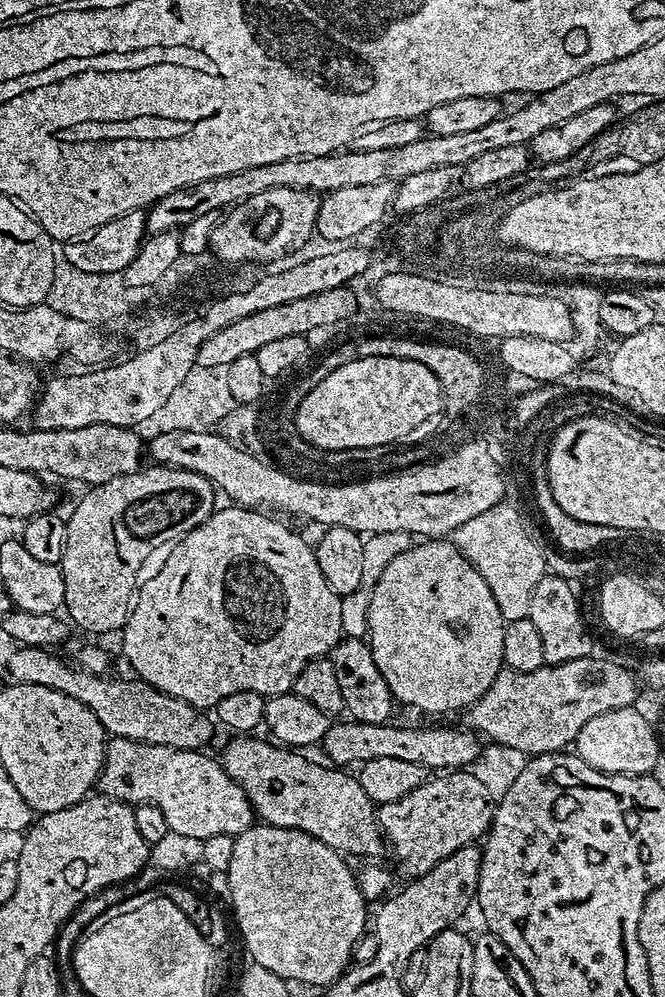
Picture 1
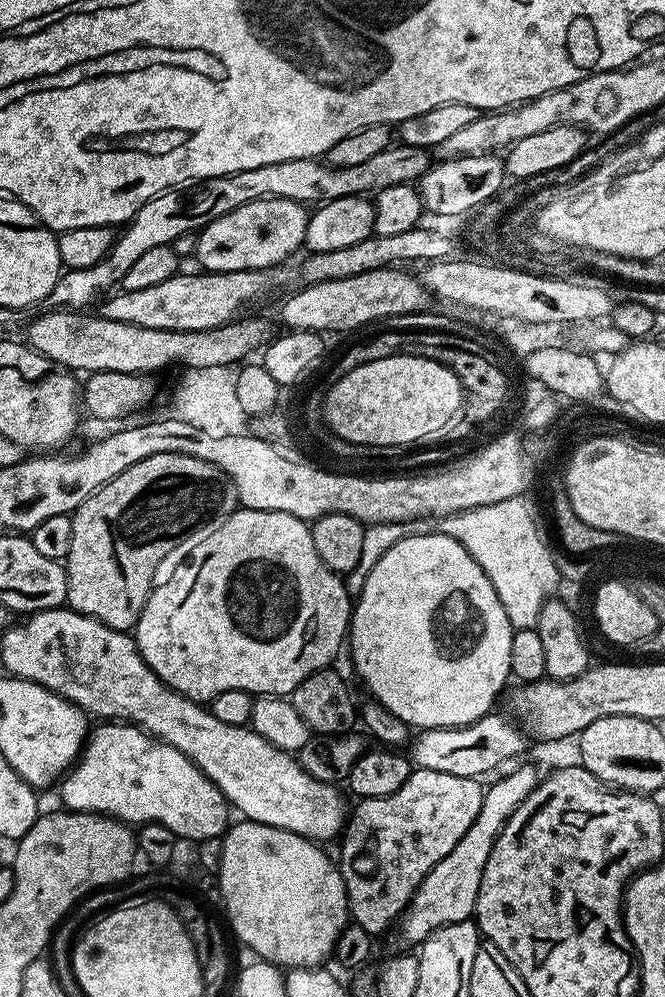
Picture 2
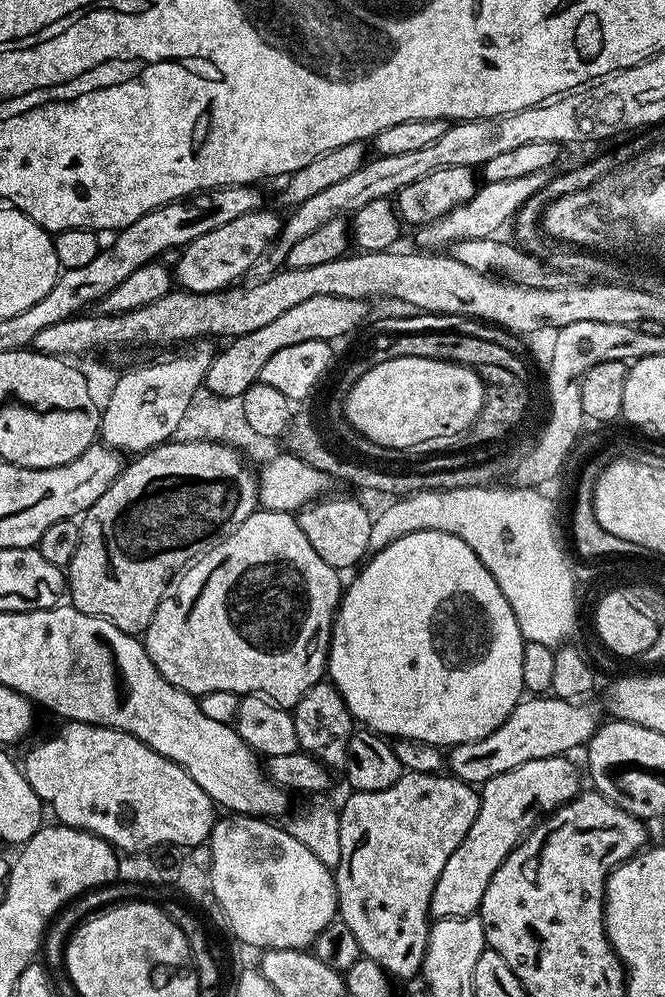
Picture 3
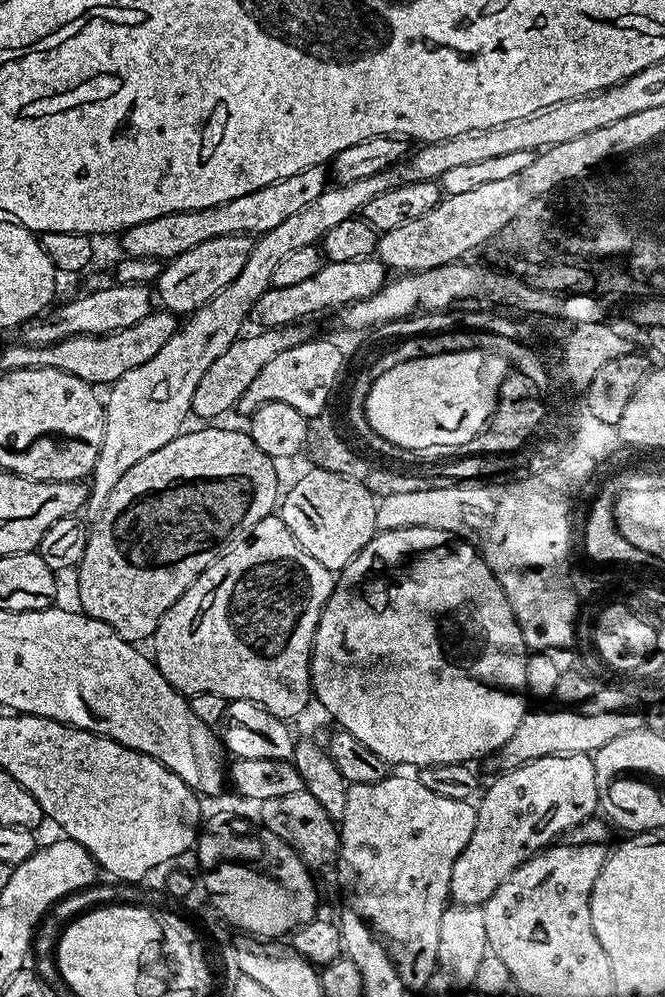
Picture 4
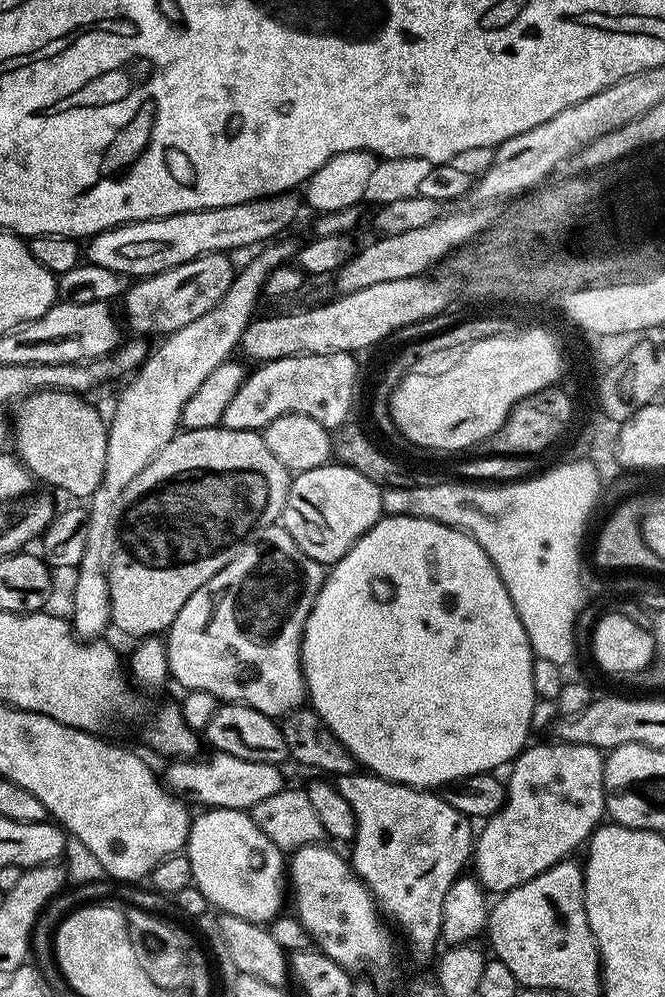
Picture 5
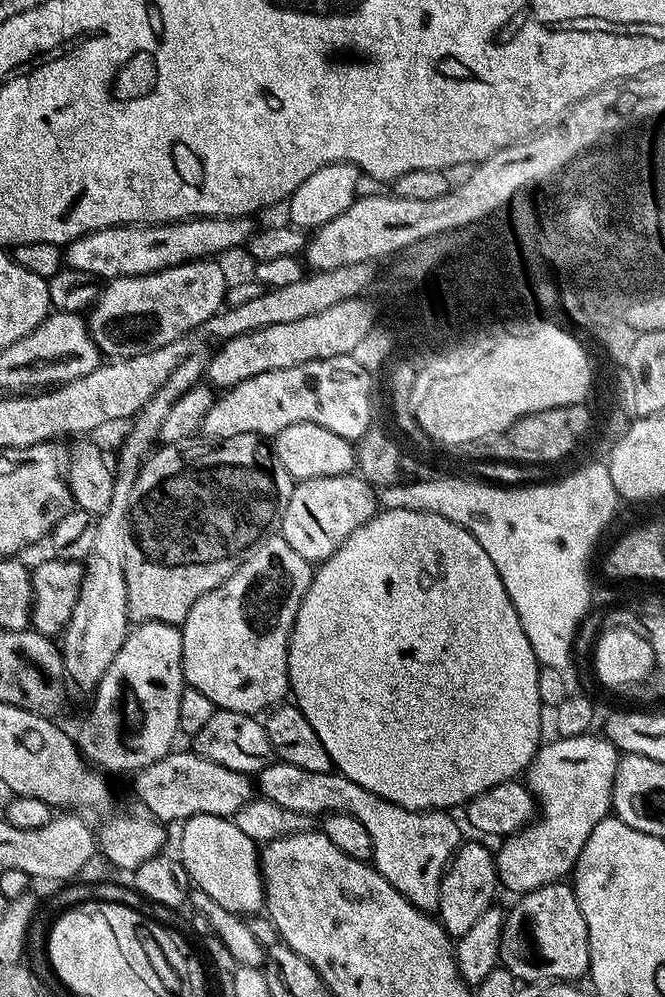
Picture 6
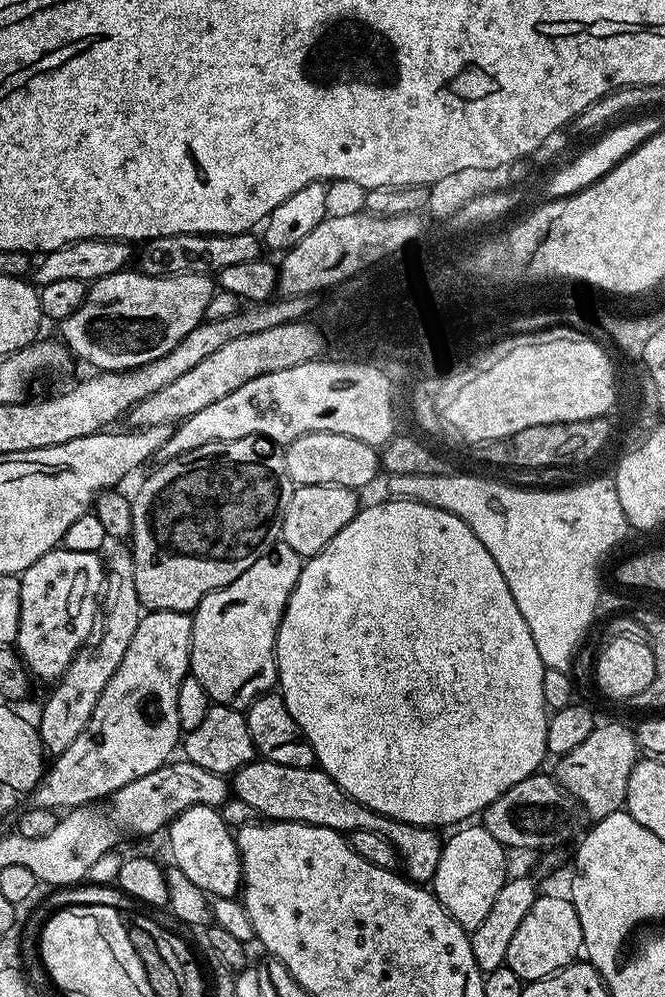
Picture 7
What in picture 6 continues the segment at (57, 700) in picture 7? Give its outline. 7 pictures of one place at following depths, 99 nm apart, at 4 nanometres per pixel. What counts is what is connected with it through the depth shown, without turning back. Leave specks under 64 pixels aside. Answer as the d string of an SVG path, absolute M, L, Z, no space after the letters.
M200 354L187 356L178 366L178 370L170 374L162 390L158 390L158 394L150 398L147 406L136 413L130 424L132 429L129 430L128 437L120 448L118 472L121 477L122 475L128 477L126 480L116 479L114 498L110 498L110 506L96 521L98 534L94 538L94 550L88 555L88 559L83 561L82 590L74 606L74 614L62 633L64 675L80 688L95 689L100 683L102 674L106 674L106 670L110 667L110 662L114 662L114 654L122 650L122 642L126 642L130 631L126 574L124 573L126 546L132 538L132 507L130 506L132 480L128 478L135 477L140 471L140 465L144 463L146 457L153 451L154 445L159 441L162 418L166 418L170 406L183 392L201 383L205 372L205 357L200 357Z

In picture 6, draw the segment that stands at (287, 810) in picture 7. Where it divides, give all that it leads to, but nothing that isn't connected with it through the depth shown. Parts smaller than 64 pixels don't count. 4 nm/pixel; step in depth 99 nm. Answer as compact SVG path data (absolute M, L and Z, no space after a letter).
M273 762L258 773L258 792L263 799L311 818L320 818L330 812L345 812L358 818L358 822L362 822L362 826L366 826L366 830L370 833L371 863L376 871L382 874L382 878L386 878L386 882L390 882L390 886L394 886L394 890L401 892L418 910L432 914L439 909L440 879L444 877L444 869L448 867L452 856L462 843L460 828L452 817L455 815L444 810L415 812L413 808L403 808L394 802L386 802L386 798L378 798L362 790L358 782L350 782L350 778L341 776L335 770L330 772L294 771L289 764L283 762Z

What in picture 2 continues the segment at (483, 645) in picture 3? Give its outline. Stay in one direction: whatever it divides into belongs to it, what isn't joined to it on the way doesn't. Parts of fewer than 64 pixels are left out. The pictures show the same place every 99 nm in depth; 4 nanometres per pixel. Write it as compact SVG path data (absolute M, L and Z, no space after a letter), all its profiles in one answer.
M439 530L428 532L425 536L405 535L404 539L390 543L380 552L375 563L367 569L368 577L360 588L360 597L355 597L352 609L352 619L348 625L347 643L352 644L352 664L360 675L362 683L368 687L368 692L373 701L381 704L394 718L398 718L409 729L423 730L425 728L461 728L467 724L473 724L489 715L500 696L500 691L507 686L512 676L510 664L510 644L514 631L510 618L482 566L474 562L474 558L454 538L444 535Z

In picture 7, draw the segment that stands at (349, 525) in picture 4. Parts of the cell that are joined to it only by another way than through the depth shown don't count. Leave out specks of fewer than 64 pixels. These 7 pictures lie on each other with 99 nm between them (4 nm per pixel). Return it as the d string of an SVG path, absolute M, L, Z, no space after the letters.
M333 484L293 487L290 506L286 506L286 518L280 531L283 543L290 545L301 558L316 555L328 545L334 534L338 534L338 530L342 530L342 526L346 526L346 522L356 517L362 507L362 501L356 496L359 496L357 489Z

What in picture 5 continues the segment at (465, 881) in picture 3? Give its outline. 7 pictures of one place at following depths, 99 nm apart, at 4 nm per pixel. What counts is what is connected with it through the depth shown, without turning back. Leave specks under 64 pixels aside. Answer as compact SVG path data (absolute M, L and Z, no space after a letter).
M555 742L556 744L536 744L525 747L524 751L512 761L510 771L512 773L506 776L506 791L504 794L504 805L502 805L493 816L483 821L481 830L474 840L474 847L470 857L471 867L474 869L474 875L484 887L485 893L503 894L514 890L518 886L522 886L522 882L530 882L530 878L534 878L538 874L542 874L546 870L550 870L555 864L561 864L564 860L569 859L573 855L575 848L583 849L587 845L591 835L600 827L606 816L604 806L604 756L601 749L592 748L589 744L569 744L567 742Z

